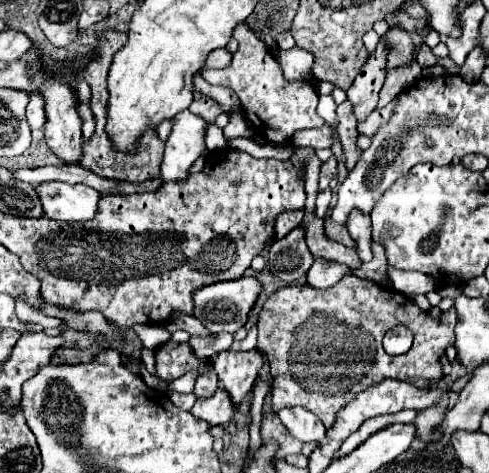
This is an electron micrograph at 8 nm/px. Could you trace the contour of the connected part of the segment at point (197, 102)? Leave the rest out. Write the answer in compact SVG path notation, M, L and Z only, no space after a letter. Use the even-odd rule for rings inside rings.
M194 92L194 100L190 104L190 110L204 120L216 120L216 116L222 114L222 108L218 106L218 102L200 94L200 92Z

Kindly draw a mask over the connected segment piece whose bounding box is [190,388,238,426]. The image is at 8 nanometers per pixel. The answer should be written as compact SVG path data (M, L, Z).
M218 388L218 392L212 398L198 398L190 412L194 416L206 420L210 426L218 426L218 424L230 422L236 410L238 408L230 400L230 394L222 388Z

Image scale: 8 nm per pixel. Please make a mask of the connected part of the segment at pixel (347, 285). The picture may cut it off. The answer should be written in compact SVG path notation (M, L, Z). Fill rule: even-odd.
M344 274L342 280L330 288L314 288L308 282L284 286L270 294L258 318L258 348L266 354L272 374L272 410L280 412L282 408L302 406L316 414L326 428L332 428L340 408L344 408L362 390L380 384L386 378L408 382L416 388L436 388L444 378L438 358L448 348L448 344L454 344L454 324L454 308L444 312L440 318L430 318L410 296L404 296L392 288L382 288L376 282L362 280L354 274ZM398 324L404 324L414 334L414 342L406 354L390 356L382 348L382 338Z

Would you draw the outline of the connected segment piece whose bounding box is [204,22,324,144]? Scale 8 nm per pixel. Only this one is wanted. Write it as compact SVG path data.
M246 22L234 28L232 38L236 38L240 44L238 58L232 58L232 64L228 68L208 70L208 74L204 74L204 80L208 84L218 84L234 90L240 98L246 118L256 130L264 132L266 128L272 128L276 130L276 144L284 144L292 138L296 130L324 126L324 120L316 112L318 94L312 84L286 84L282 80L282 68L278 68L278 62L272 58L272 54L248 28Z

